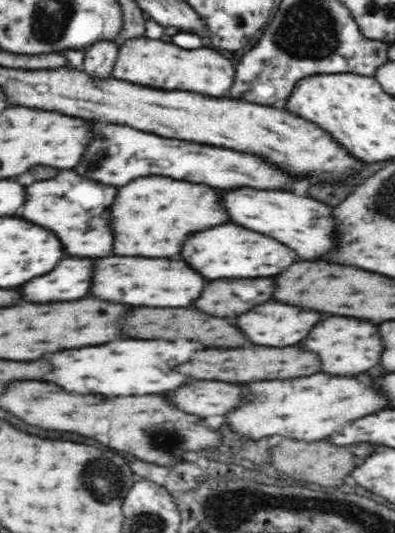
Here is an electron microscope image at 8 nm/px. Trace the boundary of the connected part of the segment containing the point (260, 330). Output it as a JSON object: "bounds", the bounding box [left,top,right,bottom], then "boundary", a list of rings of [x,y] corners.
{"bounds":[238,302,320,348],"boundary":[[[268,302],[256,306],[238,318],[238,326],[250,336],[254,344],[284,348],[294,346],[316,320],[320,320],[320,312],[296,308],[290,304]]]}

